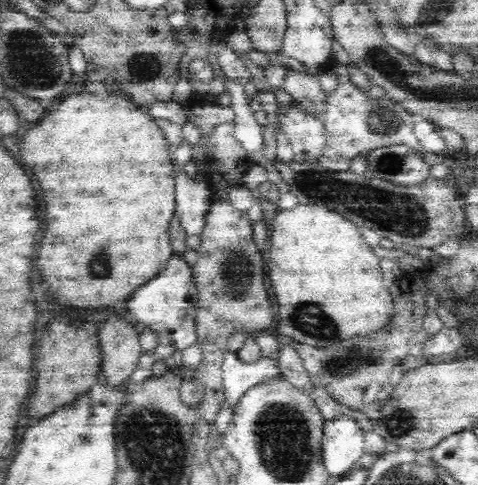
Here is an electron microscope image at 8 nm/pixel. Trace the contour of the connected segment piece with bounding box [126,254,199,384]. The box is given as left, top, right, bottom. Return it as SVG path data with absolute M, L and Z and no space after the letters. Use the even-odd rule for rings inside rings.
M174 254L158 276L130 295L126 305L129 318L134 324L154 331L157 336L157 344L154 350L143 351L140 354L129 383L146 382L148 378L153 377L152 365L156 360L165 360L174 352L182 353L196 344L195 312L198 300L192 268L184 261L184 256Z

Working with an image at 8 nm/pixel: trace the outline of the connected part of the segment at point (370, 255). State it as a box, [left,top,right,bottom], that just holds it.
[267,203,394,347]

